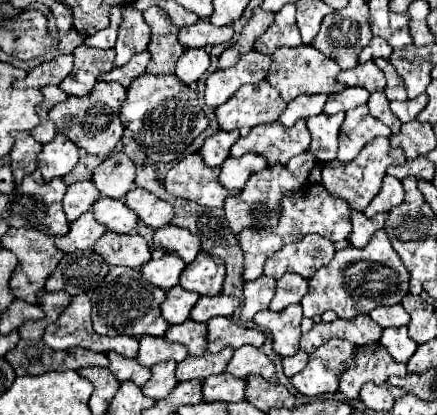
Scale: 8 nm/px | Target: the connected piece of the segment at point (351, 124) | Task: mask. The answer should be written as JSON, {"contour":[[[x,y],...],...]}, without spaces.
{"contour":[[[365,104],[349,110],[347,116],[345,116],[345,122],[341,126],[341,132],[339,132],[337,160],[341,160],[341,162],[353,160],[359,154],[359,150],[367,142],[371,142],[375,136],[389,138],[391,130],[383,122],[375,120],[369,114],[369,108]]]}

